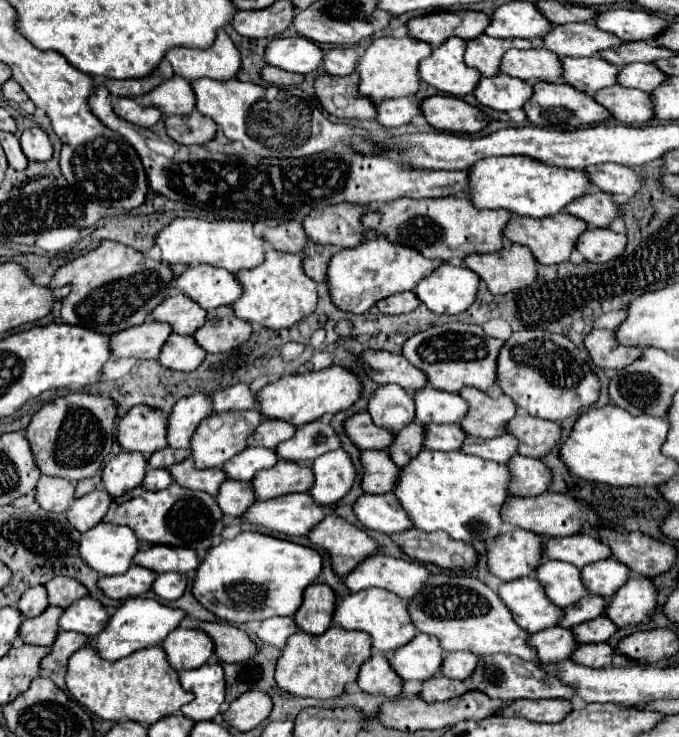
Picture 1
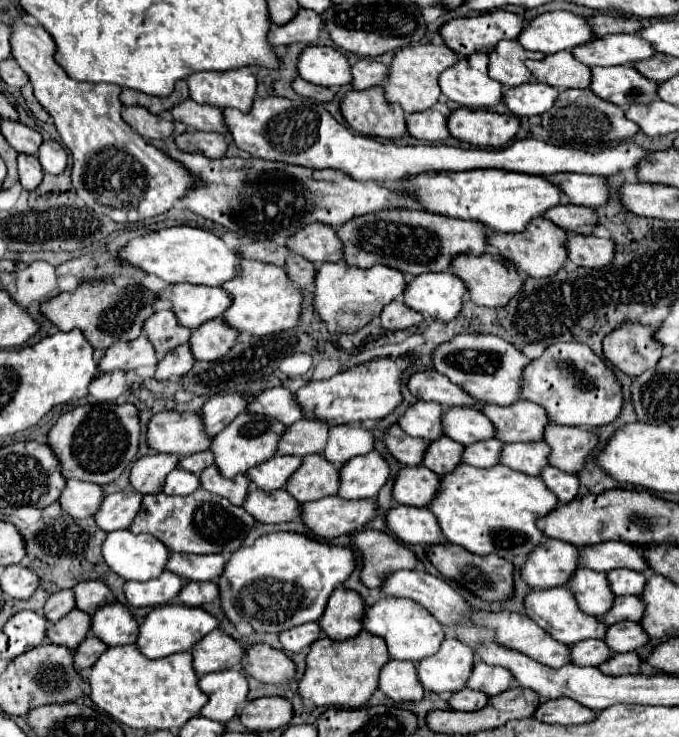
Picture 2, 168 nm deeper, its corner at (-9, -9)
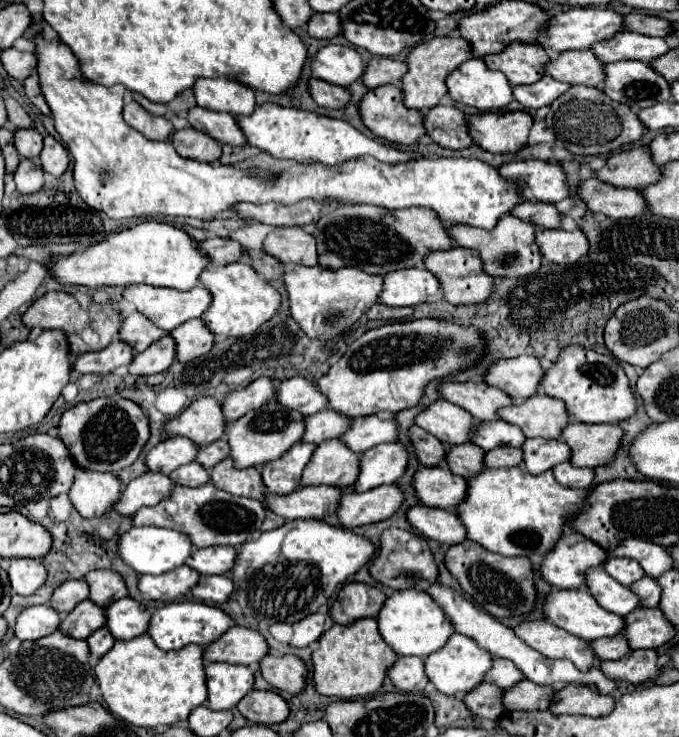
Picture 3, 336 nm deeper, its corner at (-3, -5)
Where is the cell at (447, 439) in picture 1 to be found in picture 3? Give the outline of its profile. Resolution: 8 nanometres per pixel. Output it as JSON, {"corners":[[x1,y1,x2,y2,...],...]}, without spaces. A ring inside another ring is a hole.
{"corners":[[500,447,484,453,486,467,512,467,522,463,522,449,516,447]]}

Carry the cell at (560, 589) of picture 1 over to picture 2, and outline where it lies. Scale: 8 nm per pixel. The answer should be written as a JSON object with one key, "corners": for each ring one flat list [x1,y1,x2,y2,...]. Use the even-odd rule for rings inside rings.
{"corners":[[578,569,568,583,570,591,574,591,576,601,582,611,594,613,596,617,606,615,614,605,614,593,608,585,606,573,592,569]]}

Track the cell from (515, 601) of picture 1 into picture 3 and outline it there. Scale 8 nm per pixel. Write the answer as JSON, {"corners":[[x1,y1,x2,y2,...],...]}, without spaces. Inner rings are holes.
{"corners":[[552,589,544,599,542,611,548,621,552,621,560,629,564,629,584,641,610,637,610,635,618,635,624,631,624,619,620,615,614,615,614,613,602,609,586,589]]}

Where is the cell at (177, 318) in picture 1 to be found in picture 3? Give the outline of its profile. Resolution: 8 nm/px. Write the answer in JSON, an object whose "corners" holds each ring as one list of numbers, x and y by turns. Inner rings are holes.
{"corners":[[140,311,130,313,122,321,122,329,120,329,120,339,126,341,128,345,132,345,136,353,148,349,148,345,152,345,154,341,158,341,164,335,166,333,162,329,158,329,156,325,152,325,152,321,148,321,148,317,144,317]]}

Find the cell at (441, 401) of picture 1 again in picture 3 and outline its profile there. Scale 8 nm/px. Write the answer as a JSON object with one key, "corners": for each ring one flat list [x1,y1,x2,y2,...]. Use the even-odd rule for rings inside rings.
{"corners":[[502,419,480,421,476,425,476,429,472,429,472,443,482,447,484,451,500,447,500,445,520,447,524,443,524,439,526,439,524,433,516,425,510,425]]}

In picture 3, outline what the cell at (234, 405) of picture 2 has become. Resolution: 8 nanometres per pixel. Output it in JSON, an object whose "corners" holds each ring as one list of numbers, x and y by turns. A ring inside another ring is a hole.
{"corners":[[260,377,242,389,230,391,222,401,222,413,226,421,236,421,244,413,258,409,260,405,274,399,276,385,268,377]]}

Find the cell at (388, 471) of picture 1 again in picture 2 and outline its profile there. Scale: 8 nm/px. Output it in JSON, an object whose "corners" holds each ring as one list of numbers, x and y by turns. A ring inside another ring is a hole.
{"corners":[[404,467,394,483,394,499,402,505,426,507,436,497,440,487,440,475,420,467]]}

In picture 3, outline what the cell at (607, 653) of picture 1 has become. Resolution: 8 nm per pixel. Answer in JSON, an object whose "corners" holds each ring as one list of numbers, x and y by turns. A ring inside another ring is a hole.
{"corners":[[636,649,620,661,602,661,600,665,606,677,628,683,644,683,658,675,656,651,654,649]]}

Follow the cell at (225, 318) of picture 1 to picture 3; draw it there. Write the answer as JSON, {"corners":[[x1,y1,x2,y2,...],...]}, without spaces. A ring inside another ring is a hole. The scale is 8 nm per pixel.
{"corners":[[192,319,172,331,176,341,176,359,178,361,192,361,212,349,214,333,204,325,202,319]]}

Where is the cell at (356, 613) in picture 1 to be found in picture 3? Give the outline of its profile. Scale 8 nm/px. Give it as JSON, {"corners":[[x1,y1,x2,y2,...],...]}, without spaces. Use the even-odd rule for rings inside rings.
{"corners":[[402,589,390,595,384,601,384,607,380,609,376,621,382,639,394,649,396,655,428,657,430,653,438,651,454,631,450,621,444,617,442,609,432,601,432,597,416,589]]}

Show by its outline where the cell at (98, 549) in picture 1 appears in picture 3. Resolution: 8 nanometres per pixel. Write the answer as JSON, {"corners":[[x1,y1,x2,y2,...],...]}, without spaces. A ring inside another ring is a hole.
{"corners":[[132,527,130,531,118,535,118,555,132,567,138,575,160,575,174,567,184,565,186,557,192,553,192,543,184,533,176,533,160,527]]}

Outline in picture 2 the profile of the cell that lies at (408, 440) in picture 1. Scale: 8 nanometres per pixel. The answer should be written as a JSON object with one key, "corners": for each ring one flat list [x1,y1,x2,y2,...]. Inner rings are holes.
{"corners":[[444,435,438,441,432,441,428,445,424,465,428,469,434,469,434,473,438,475,446,475,454,471,458,463,462,463,462,451,464,451,464,445,450,441,450,437]]}

